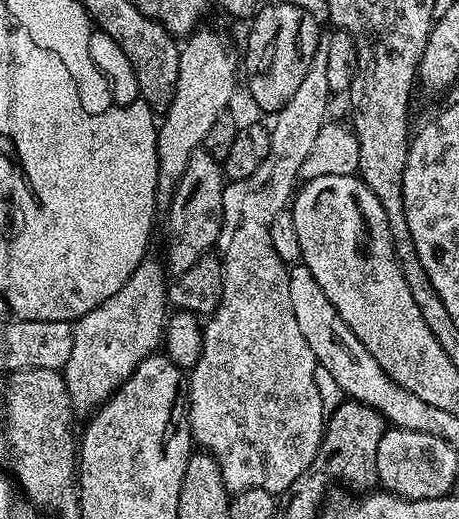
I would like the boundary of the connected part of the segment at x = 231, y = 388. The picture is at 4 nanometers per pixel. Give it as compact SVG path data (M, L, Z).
M322 43L318 51L314 51L314 59L310 59L310 67L306 71L306 76L302 78L302 84L298 86L298 91L290 98L290 103L286 103L275 114L276 122L271 122L270 132L270 155L266 155L262 167L250 175L250 179L241 181L228 181L224 187L222 195L222 227L220 228L220 238L216 240L215 248L222 258L223 281L221 283L220 305L207 318L203 326L204 342L198 363L190 370L190 380L188 382L188 422L192 428L192 440L203 452L211 455L218 463L222 471L224 486L228 488L229 494L235 495L247 489L265 489L273 495L283 495L288 492L288 488L310 467L310 463L318 455L320 444L324 438L326 428L326 412L323 409L321 396L318 395L317 384L314 383L314 369L316 367L316 357L310 351L310 343L302 339L302 330L298 328L298 319L294 315L294 307L290 303L290 279L288 278L289 266L274 251L270 231L268 228L274 223L278 214L285 212L289 208L294 196L294 190L301 180L300 172L302 163L306 163L306 155L310 155L314 143L319 141L325 132L324 120L328 117L328 100L333 96L330 91L330 83L326 76L326 44Z

